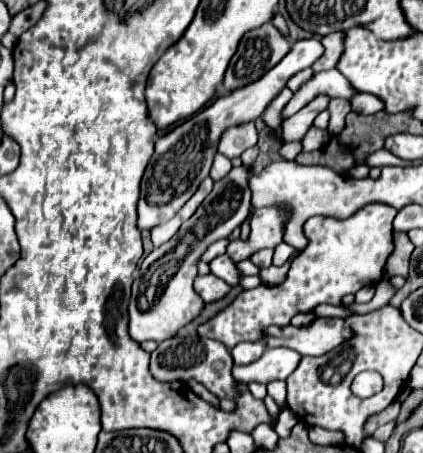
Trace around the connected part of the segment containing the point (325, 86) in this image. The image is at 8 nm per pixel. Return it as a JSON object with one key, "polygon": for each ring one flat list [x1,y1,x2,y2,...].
{"polygon":[[338,69,316,73,314,79,304,83,304,87,300,87,300,91,294,93,294,99,282,109,282,119,288,119,294,113,298,113,308,101,312,101,320,93,326,93,330,97,352,99,356,95,356,89,350,87,348,79,344,79,344,75,340,75]]}

